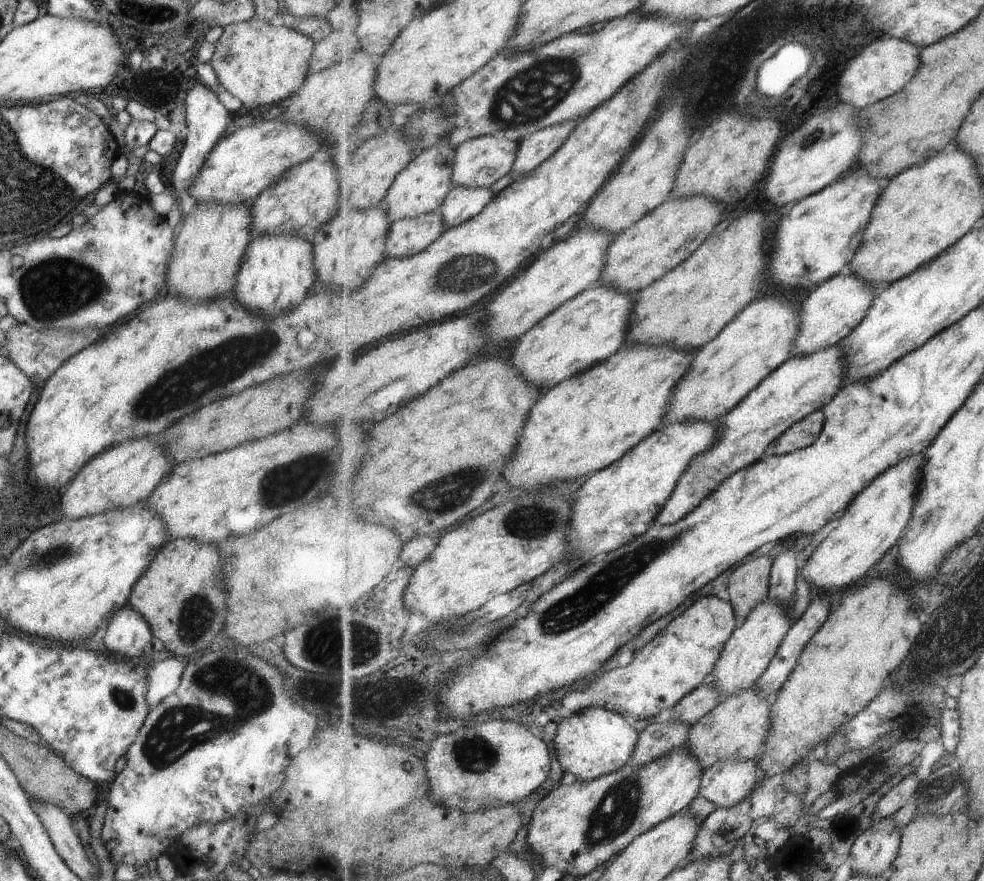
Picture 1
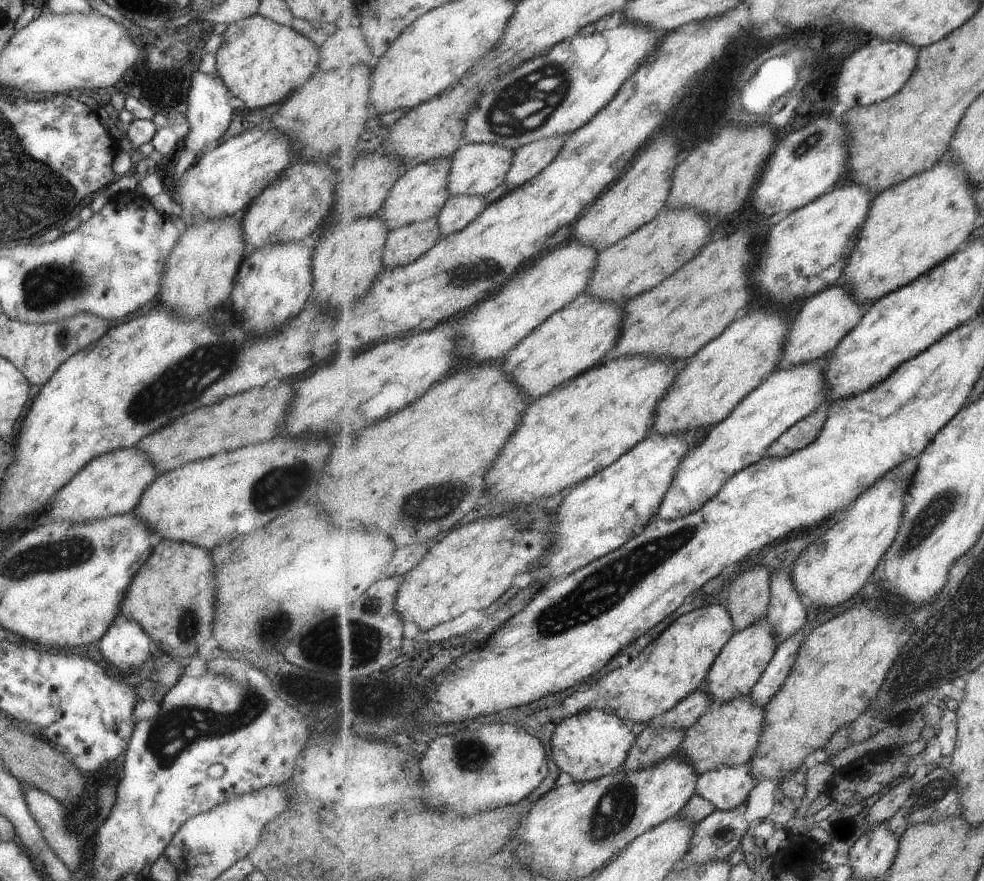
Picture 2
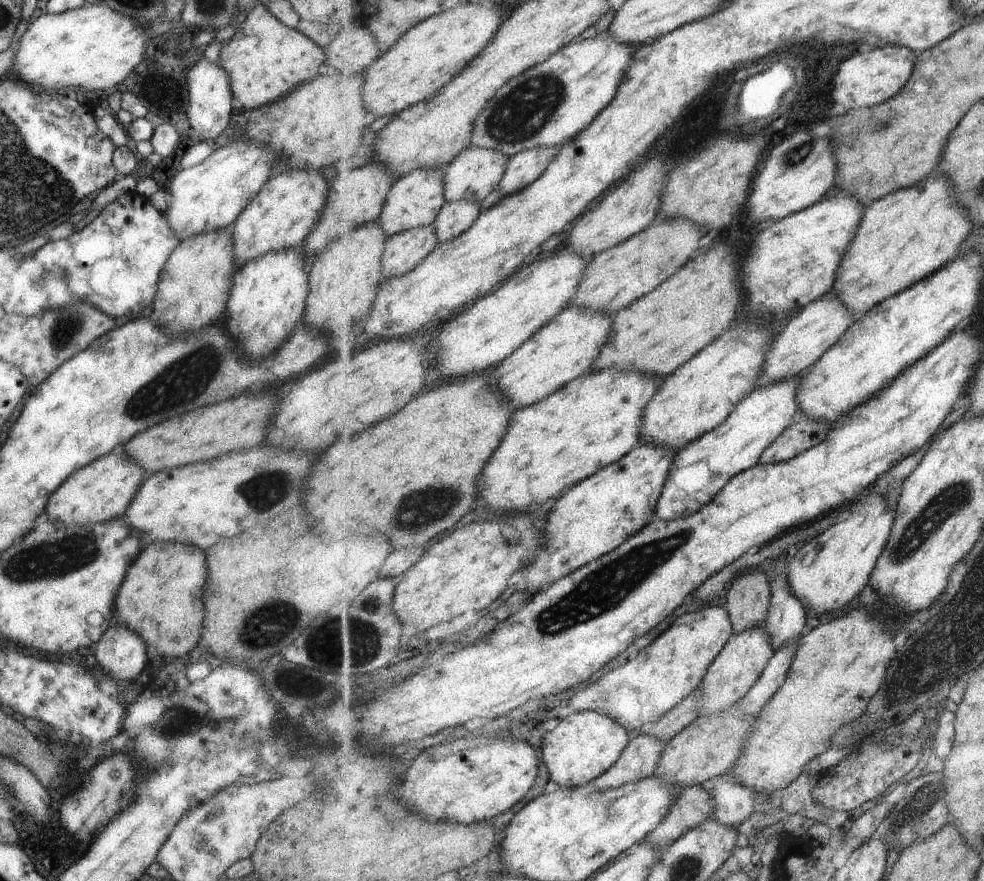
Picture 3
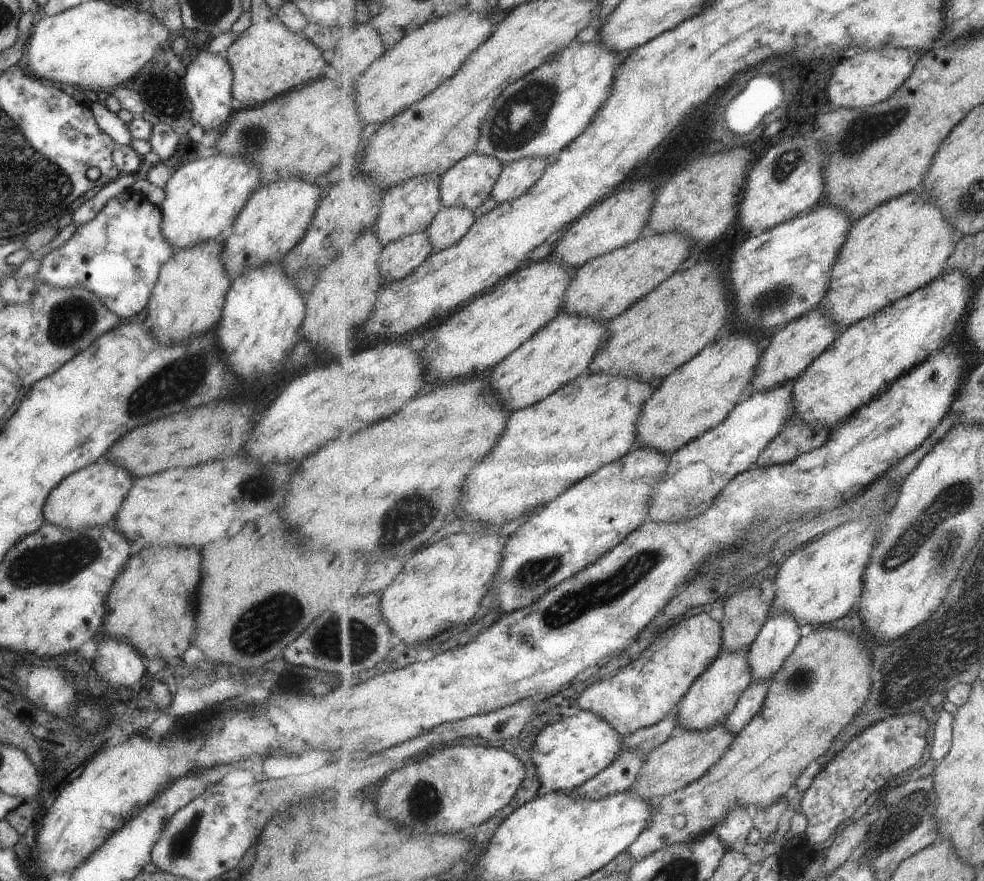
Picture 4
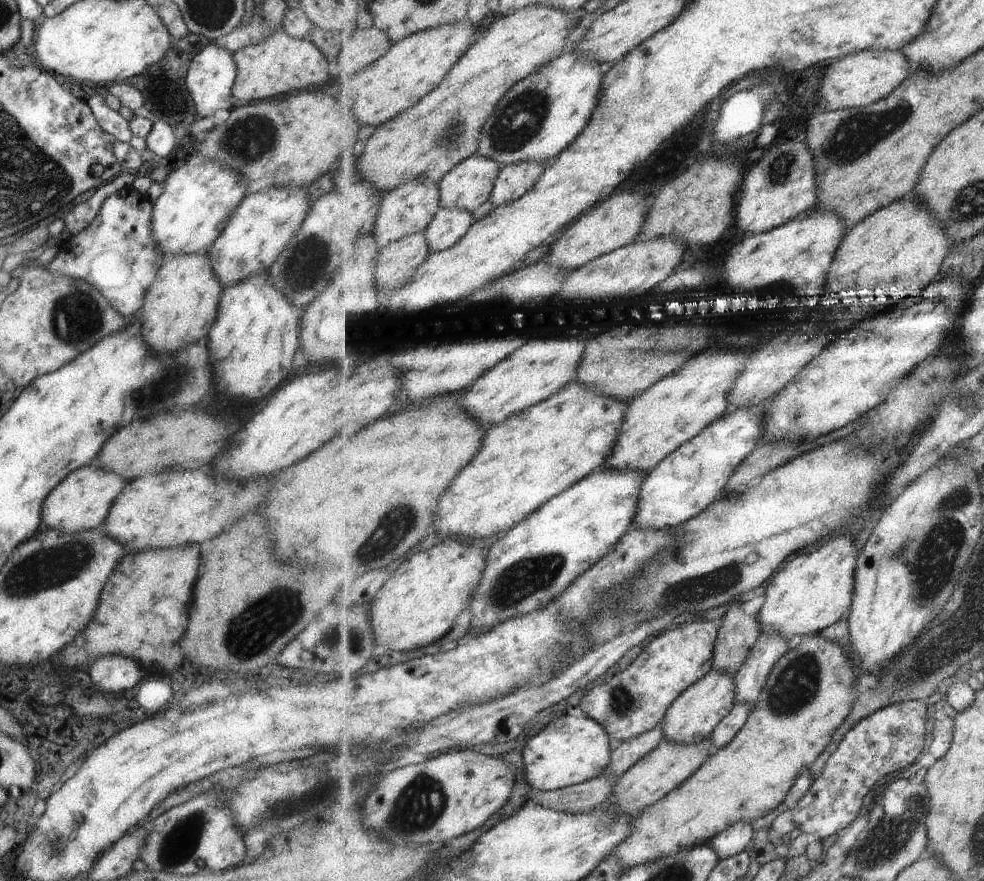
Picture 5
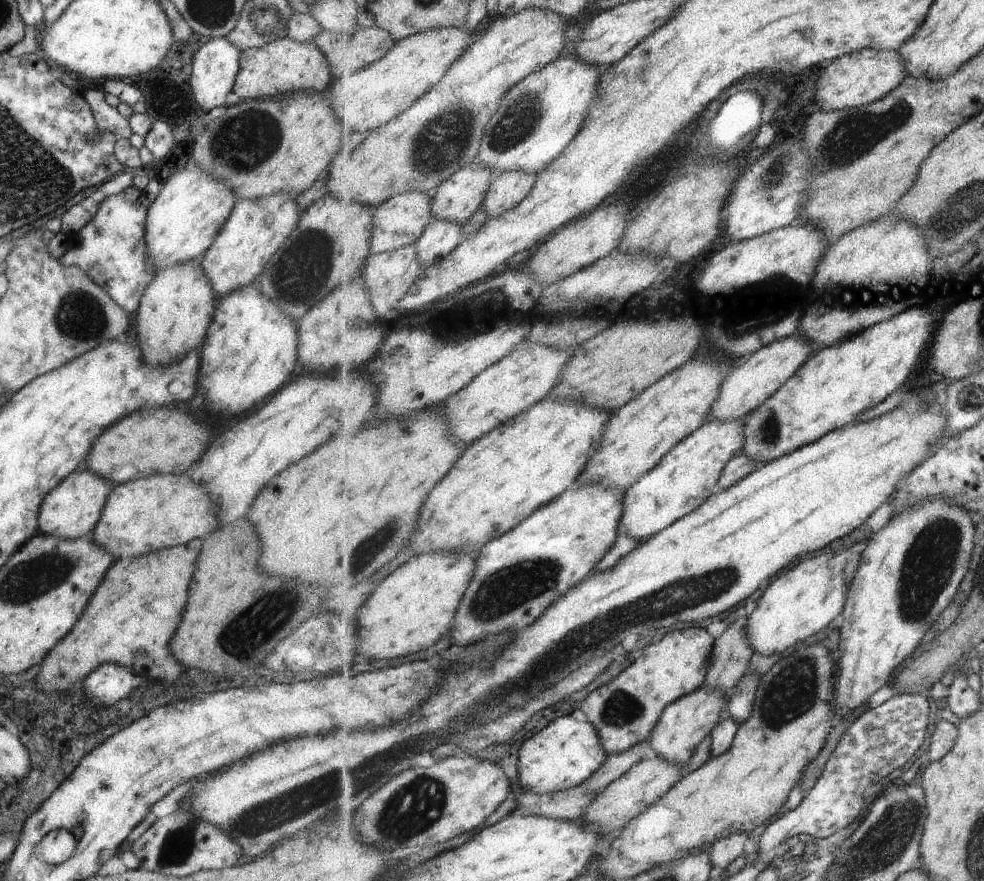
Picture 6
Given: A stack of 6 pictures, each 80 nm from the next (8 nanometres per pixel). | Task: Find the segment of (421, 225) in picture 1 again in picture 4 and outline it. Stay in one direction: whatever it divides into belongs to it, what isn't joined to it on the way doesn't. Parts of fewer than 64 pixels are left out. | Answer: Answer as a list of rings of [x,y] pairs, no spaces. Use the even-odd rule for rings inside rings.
[[[428,231],[404,236],[384,247],[381,274],[387,281],[399,281],[414,273],[435,252]]]

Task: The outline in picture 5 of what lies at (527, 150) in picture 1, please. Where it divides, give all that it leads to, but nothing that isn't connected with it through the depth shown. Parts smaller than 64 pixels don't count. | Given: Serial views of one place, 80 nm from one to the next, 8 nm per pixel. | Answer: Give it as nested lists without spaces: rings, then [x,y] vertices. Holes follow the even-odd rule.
[[[529,160],[502,166],[489,201],[501,207],[523,198],[539,182],[546,167],[547,163]]]

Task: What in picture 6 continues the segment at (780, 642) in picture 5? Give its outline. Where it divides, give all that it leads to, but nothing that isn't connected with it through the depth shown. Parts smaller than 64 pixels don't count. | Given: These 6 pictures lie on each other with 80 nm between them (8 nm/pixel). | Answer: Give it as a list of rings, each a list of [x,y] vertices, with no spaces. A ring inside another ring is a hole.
[[[747,674],[733,690],[733,696],[731,696],[727,708],[730,716],[739,726],[749,719],[753,712],[761,677]]]

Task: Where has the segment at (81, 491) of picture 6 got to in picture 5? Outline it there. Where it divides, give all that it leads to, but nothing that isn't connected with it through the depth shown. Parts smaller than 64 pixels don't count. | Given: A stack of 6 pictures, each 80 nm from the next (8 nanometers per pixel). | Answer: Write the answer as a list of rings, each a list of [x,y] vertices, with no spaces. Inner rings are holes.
[[[85,464],[77,470],[72,470],[47,496],[41,503],[41,522],[56,531],[62,533],[76,533],[98,527],[102,524],[104,516],[107,514],[112,500],[119,494],[123,486],[120,476],[109,471],[99,472],[99,467],[95,464]]]

